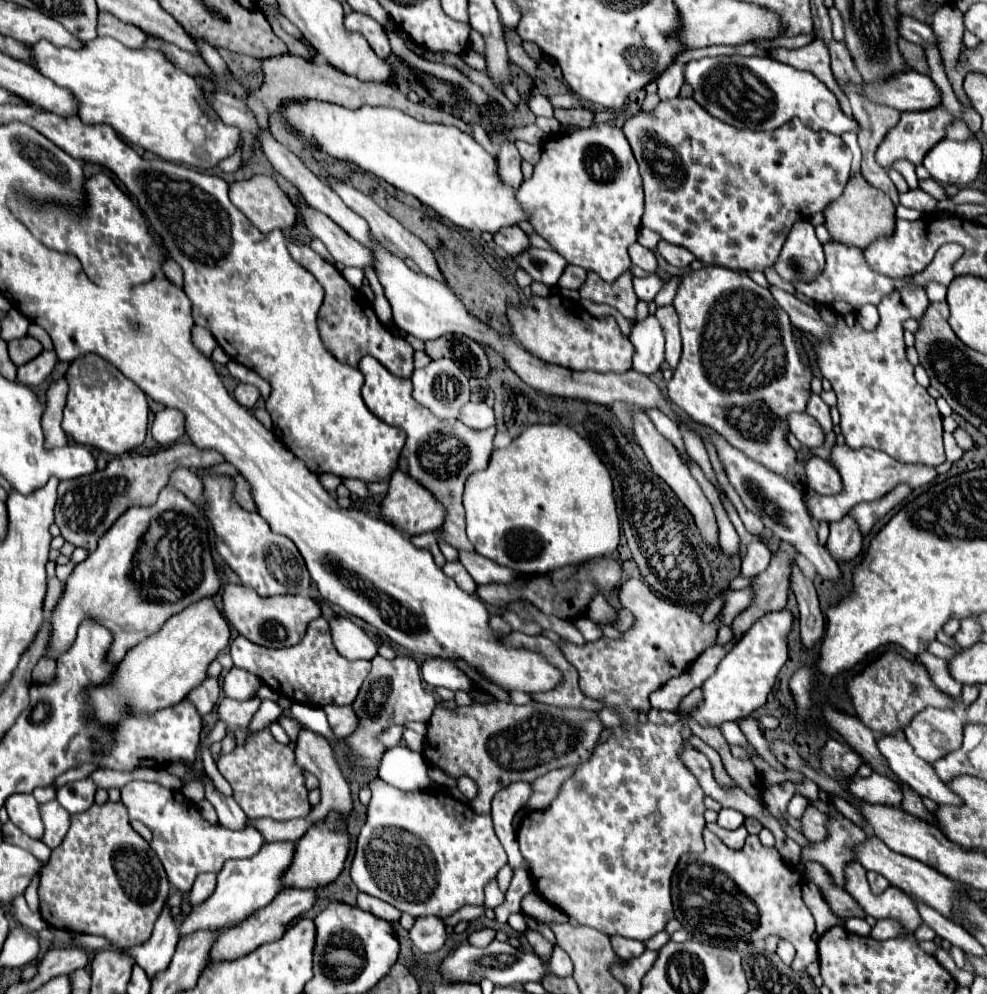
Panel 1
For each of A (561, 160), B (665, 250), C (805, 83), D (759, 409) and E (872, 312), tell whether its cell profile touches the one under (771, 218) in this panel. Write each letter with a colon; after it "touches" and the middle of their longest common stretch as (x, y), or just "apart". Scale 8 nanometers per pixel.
A: touches (638, 171)
B: touches (680, 246)
C: touches (761, 130)
D: touches (727, 268)
E: apart

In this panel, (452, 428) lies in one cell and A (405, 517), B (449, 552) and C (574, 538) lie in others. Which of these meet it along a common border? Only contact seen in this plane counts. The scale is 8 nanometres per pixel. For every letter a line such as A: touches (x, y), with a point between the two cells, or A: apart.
A: touches (429, 490)
B: touches (445, 541)
C: touches (462, 500)

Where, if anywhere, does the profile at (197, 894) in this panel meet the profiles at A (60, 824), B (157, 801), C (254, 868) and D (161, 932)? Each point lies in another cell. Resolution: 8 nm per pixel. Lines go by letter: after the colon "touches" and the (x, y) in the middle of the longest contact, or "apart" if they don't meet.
A: apart
B: touches (198, 875)
C: touches (211, 893)
D: apart

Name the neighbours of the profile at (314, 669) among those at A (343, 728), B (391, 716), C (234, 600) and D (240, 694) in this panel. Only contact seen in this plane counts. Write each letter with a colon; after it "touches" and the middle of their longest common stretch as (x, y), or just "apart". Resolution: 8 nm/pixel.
A: touches (336, 704)
B: touches (362, 684)
C: touches (281, 647)
D: touches (249, 672)

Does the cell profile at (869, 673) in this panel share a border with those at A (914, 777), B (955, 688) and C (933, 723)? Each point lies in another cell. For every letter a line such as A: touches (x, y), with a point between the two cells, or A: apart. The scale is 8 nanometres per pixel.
A: touches (889, 734)
B: touches (934, 684)
C: touches (924, 708)

